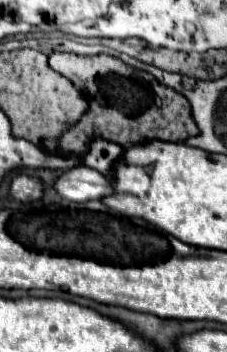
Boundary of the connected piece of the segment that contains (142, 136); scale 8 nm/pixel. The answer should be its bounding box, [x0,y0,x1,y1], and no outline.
[48,53,198,155]

